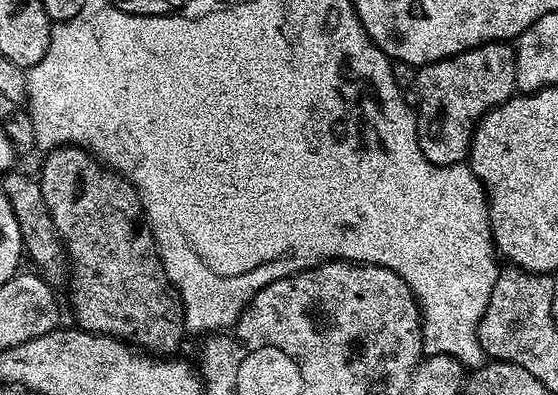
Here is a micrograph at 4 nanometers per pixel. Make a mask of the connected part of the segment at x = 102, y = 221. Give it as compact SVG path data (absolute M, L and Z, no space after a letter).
M59 146L56 150L50 150L44 155L45 163L41 166L39 181L43 200L47 200L47 212L51 212L51 220L61 237L61 243L65 246L67 259L67 290L73 293L73 314L77 317L76 325L83 330L90 330L93 334L111 334L121 341L130 343L154 356L173 356L178 353L181 341L187 338L185 329L185 305L167 272L161 263L161 257L157 251L157 245L153 239L153 233L145 217L145 210L141 207L141 198L137 190L122 174L116 170L110 170L103 162L98 162L88 150L79 146Z

